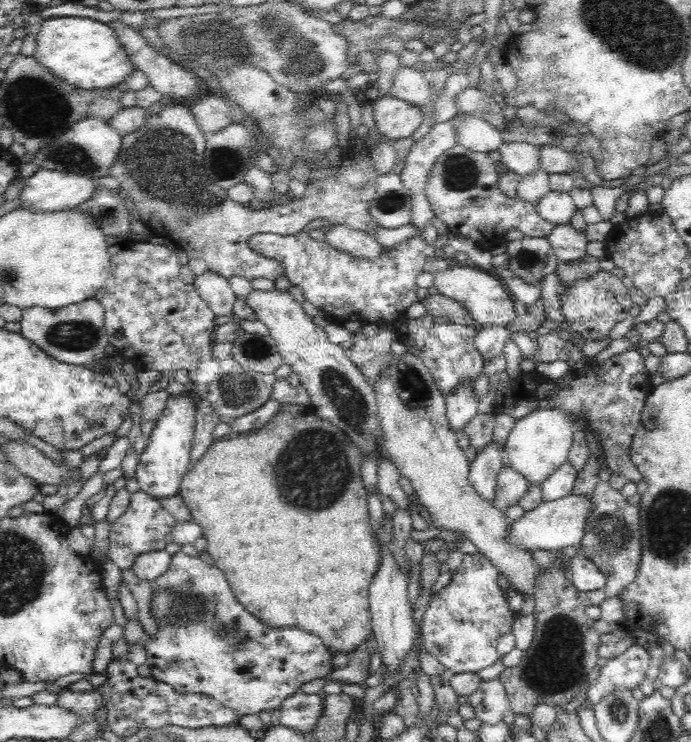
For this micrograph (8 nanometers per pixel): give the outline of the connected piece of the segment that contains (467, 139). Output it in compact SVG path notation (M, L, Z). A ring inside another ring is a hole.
M463 114L458 124L458 145L473 152L494 152L503 144L500 133L486 120Z

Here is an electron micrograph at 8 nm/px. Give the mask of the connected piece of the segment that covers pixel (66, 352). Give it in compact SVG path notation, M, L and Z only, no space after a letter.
M94 297L56 309L31 305L30 308L22 310L20 326L22 336L41 348L48 356L63 363L88 366L100 359L113 361L113 355L105 353L109 344L105 331L105 308Z

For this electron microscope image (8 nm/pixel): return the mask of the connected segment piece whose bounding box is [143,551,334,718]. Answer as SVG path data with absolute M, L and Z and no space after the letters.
M178 551L171 556L168 570L155 578L151 585L154 597L164 593L174 595L174 598L194 598L204 613L194 614L194 620L185 620L170 610L170 614L156 618L159 629L156 636L145 636L143 640L147 653L145 665L152 671L151 678L168 684L180 694L210 696L222 706L233 709L240 718L244 714L256 714L262 710L279 710L281 702L298 688L315 679L326 678L333 672L334 655L318 636L298 628L273 628L262 623L236 600L224 573L216 565L208 565L199 557Z

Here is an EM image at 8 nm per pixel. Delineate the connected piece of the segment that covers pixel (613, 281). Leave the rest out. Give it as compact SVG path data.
M598 270L596 274L585 279L574 281L569 287L562 287L559 298L561 313L565 322L578 332L583 338L591 340L602 340L608 336L610 330L628 318L630 308L634 306L628 289L618 276L611 272Z

